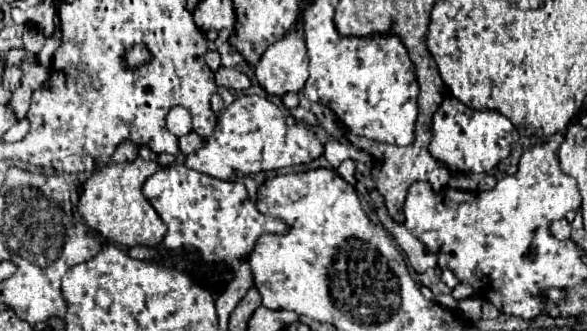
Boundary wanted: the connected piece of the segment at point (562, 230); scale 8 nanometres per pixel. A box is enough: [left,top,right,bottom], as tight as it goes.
[550,219,570,239]

